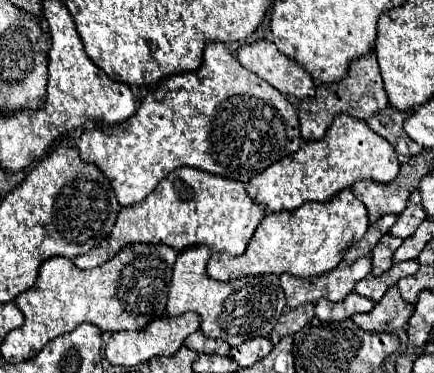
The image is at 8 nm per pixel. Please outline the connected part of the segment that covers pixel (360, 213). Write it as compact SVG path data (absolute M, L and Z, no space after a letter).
M347 187L325 203L303 203L295 211L267 213L257 225L247 251L239 257L229 253L213 253L207 263L207 273L217 281L265 273L291 273L295 277L321 275L335 269L343 261L343 255L351 243L361 239L367 227L367 209Z

